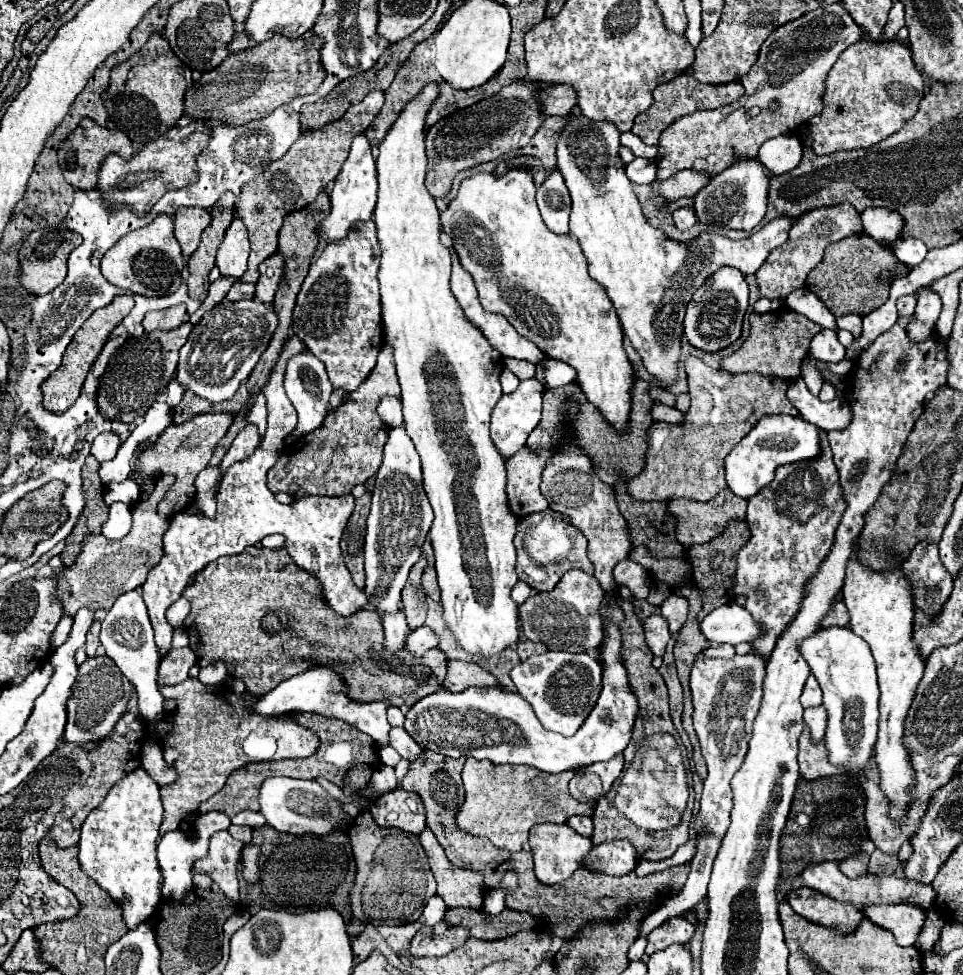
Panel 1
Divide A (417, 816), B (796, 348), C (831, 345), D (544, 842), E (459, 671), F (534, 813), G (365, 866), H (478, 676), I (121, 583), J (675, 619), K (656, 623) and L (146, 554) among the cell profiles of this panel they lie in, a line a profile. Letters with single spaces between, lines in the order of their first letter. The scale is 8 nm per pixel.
A
B
C
D
E H
F
G
I L
J
K

